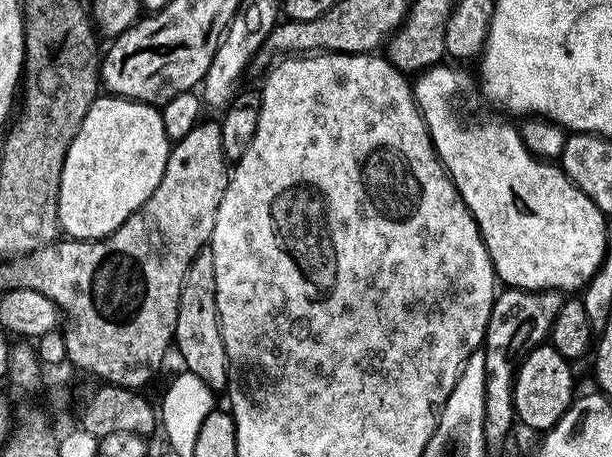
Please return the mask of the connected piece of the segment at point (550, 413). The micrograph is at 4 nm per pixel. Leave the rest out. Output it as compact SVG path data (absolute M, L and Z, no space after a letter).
M549 345L535 347L519 364L515 375L513 401L515 402L515 418L520 424L532 427L538 433L546 433L561 421L561 417L571 408L576 398L575 375L571 372L572 364L557 349Z

